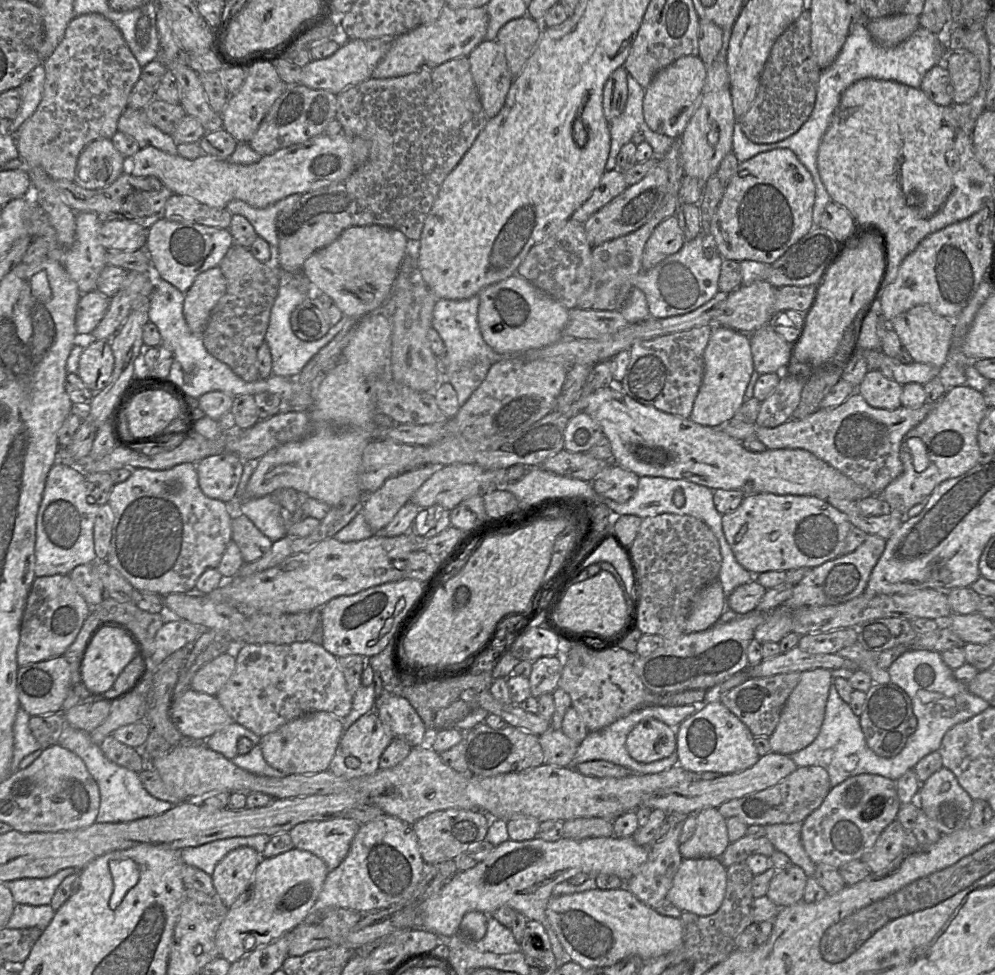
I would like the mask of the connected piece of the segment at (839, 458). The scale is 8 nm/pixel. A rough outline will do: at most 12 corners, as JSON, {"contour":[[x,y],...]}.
{"contour":[[855,392],[775,428],[719,428],[806,450],[873,495],[903,471],[904,436],[938,402],[872,407]]}

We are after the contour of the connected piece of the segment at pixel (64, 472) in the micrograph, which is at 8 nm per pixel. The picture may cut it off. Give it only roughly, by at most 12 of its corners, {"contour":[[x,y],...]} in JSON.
{"contour":[[54,463],[36,518],[35,577],[97,561],[85,474]]}

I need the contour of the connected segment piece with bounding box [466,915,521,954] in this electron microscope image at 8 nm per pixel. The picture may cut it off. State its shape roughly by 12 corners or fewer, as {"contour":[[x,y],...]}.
{"contour":[[489,915],[485,936],[466,938],[480,952],[520,951],[508,927]]}

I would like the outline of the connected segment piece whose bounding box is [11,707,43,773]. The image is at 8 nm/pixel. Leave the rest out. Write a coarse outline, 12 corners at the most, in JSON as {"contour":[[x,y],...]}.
{"contour":[[20,707],[14,722],[11,773],[43,749],[31,732],[31,716]]}

